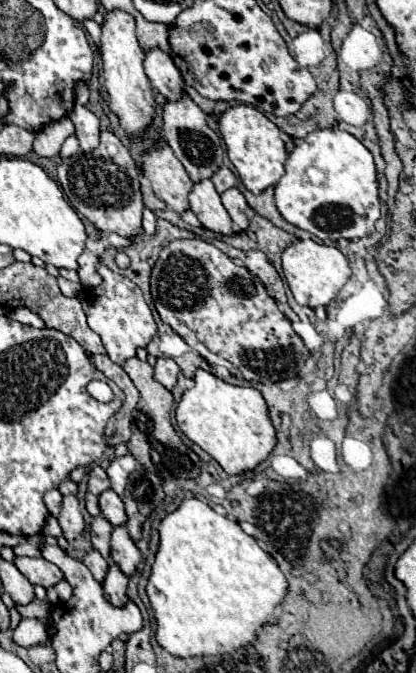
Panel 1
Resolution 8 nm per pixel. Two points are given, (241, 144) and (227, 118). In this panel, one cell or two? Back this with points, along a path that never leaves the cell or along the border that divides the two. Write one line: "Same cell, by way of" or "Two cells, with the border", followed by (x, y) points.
Same cell, by way of (238, 139)

